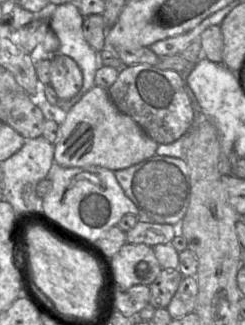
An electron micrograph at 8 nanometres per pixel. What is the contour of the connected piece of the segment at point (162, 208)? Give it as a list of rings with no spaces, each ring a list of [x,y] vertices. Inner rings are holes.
[[[155,154],[128,168],[114,171],[114,175],[125,195],[140,214],[150,218],[151,223],[179,226],[187,212],[191,193],[189,170],[184,159]]]

